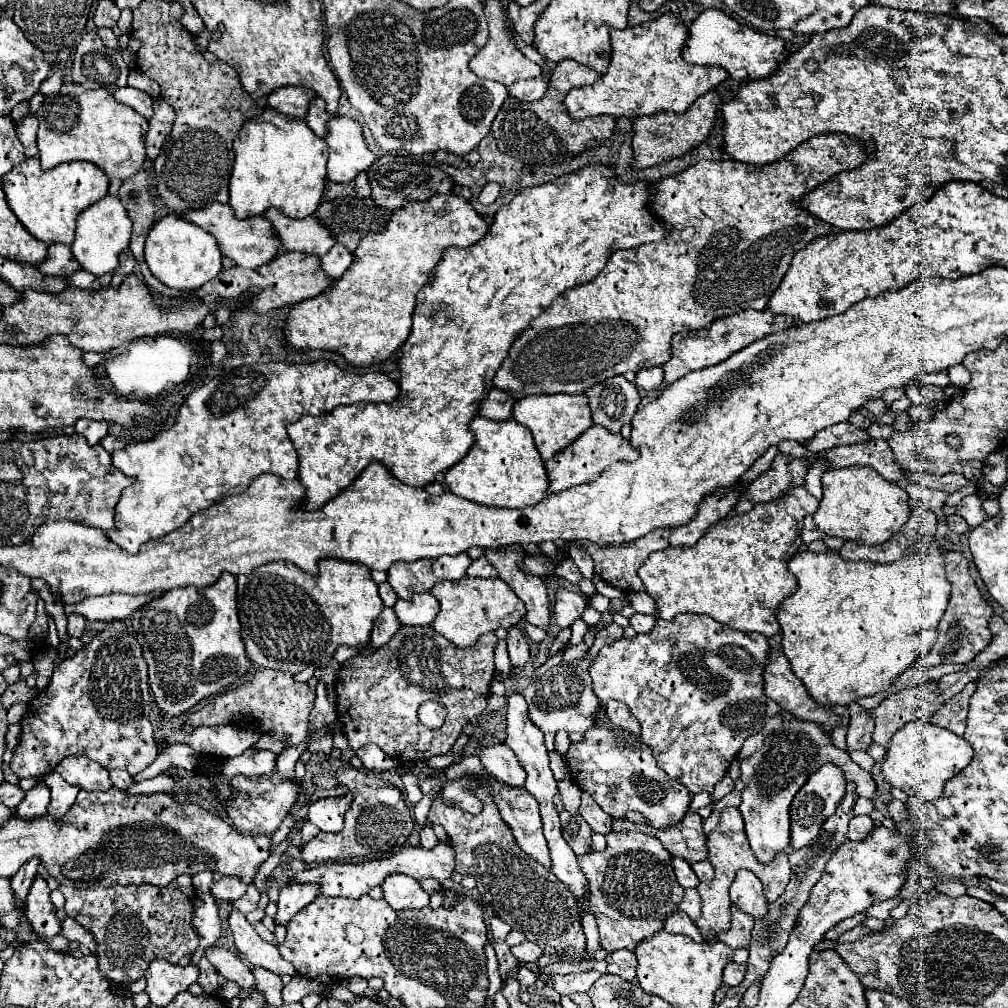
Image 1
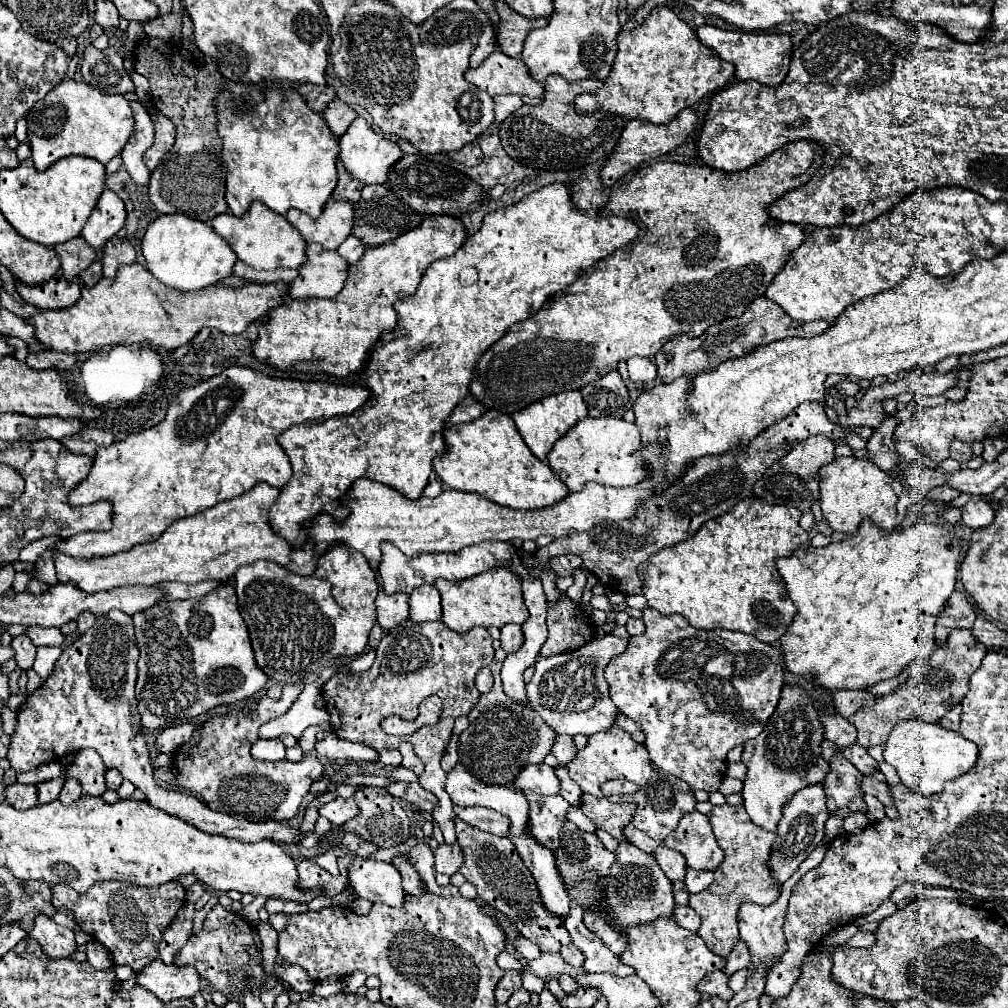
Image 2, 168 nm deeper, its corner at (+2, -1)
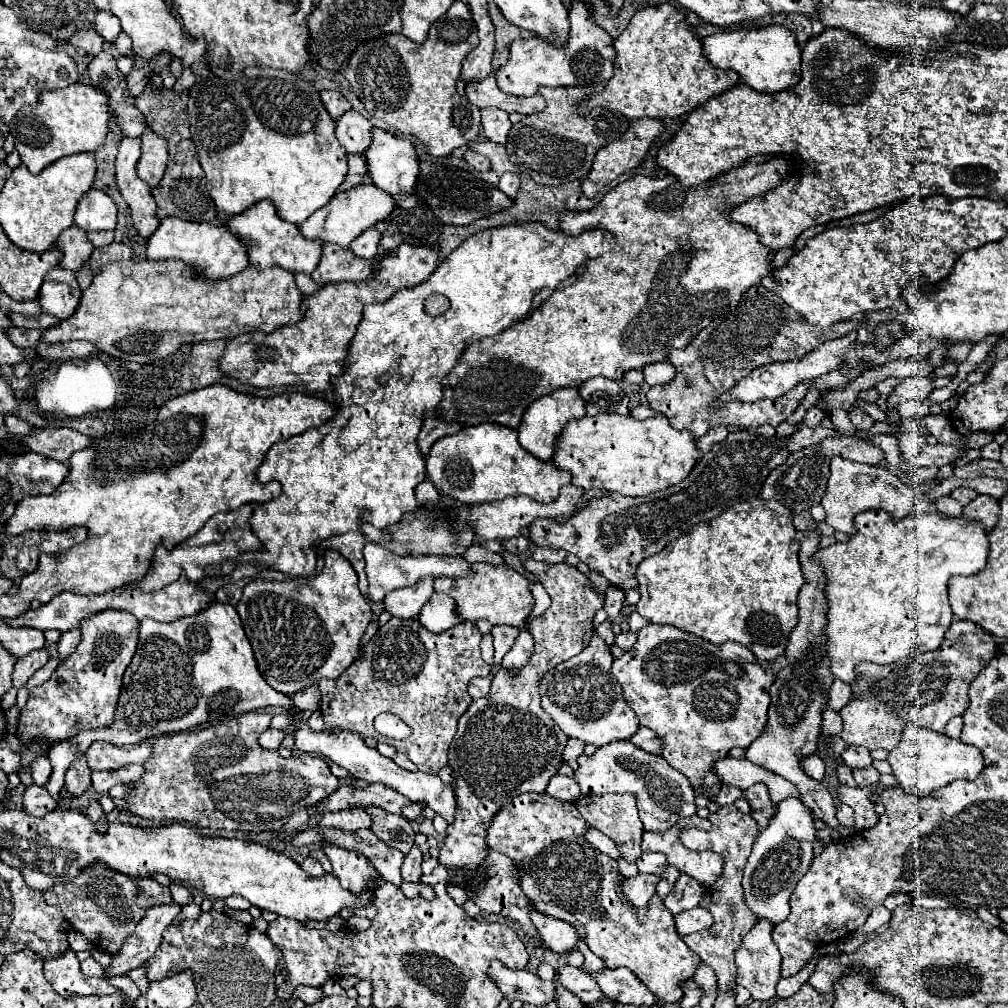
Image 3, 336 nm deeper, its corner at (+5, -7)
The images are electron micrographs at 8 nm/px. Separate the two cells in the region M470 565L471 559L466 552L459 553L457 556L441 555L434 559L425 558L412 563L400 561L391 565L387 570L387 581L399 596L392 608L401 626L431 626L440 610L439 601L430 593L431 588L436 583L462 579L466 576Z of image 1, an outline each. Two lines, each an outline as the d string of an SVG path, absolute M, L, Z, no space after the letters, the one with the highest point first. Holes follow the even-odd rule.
M466 552L457 556L441 555L434 559L396 562L387 570L388 583L400 599L409 601L419 593L431 591L436 583L462 579L471 559Z
M423 592L409 601L398 598L392 608L401 626L431 626L439 613L440 605L433 594Z

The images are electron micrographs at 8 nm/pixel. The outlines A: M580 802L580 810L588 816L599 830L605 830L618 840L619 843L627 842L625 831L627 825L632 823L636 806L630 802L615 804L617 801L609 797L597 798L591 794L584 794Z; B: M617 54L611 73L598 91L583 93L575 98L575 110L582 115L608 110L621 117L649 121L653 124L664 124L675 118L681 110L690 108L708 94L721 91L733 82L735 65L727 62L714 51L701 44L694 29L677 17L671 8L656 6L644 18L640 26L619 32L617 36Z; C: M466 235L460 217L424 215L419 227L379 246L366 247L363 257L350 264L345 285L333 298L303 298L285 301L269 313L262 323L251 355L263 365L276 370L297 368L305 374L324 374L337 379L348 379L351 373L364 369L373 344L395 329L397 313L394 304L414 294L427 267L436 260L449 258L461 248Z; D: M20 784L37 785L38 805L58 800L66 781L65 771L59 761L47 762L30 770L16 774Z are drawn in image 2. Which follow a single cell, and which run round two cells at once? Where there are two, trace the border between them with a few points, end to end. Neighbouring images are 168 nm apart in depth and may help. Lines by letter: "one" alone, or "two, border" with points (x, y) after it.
A: one
B: one
C: one
D: two, border (62, 769), (56, 776), (36, 784)

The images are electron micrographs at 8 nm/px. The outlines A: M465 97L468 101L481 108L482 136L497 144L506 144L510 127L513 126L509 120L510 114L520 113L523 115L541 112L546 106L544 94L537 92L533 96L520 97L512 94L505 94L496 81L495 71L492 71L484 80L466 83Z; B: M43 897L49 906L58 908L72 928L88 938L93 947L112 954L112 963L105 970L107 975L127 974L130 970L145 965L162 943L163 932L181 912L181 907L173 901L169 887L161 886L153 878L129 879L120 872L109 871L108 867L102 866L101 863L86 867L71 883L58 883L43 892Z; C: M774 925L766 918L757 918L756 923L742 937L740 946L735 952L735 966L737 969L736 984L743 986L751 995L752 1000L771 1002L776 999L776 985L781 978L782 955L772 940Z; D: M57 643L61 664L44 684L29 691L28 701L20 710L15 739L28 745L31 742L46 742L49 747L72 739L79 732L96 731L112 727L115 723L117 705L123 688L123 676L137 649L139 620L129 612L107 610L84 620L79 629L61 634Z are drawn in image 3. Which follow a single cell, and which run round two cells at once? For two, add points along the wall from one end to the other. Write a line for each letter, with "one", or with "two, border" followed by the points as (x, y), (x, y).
A: two, border (481, 109), (494, 106), (510, 113)
B: two, border (173, 901), (151, 907), (141, 917), (119, 952), (112, 955)
C: one
D: two, border (79, 628), (80, 640), (73, 651), (61, 661)

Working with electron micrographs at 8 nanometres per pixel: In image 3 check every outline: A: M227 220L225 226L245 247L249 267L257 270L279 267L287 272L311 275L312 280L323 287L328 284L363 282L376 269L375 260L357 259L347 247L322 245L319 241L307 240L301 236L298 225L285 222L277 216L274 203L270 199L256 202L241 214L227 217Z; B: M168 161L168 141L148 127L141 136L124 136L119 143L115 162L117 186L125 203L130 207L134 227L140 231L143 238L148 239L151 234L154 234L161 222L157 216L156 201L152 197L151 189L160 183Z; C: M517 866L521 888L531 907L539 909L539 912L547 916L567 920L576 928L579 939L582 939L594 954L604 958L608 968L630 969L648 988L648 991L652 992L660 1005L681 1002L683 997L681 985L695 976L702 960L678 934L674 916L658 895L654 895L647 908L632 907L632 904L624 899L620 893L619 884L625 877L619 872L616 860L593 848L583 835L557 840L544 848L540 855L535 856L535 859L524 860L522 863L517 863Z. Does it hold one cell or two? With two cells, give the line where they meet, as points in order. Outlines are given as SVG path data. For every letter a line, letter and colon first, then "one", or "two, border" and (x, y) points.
A: two, border (323, 245), (319, 261), (311, 275)
B: two, border (141, 136), (142, 150), (137, 160), (136, 172), (150, 189)
C: one

